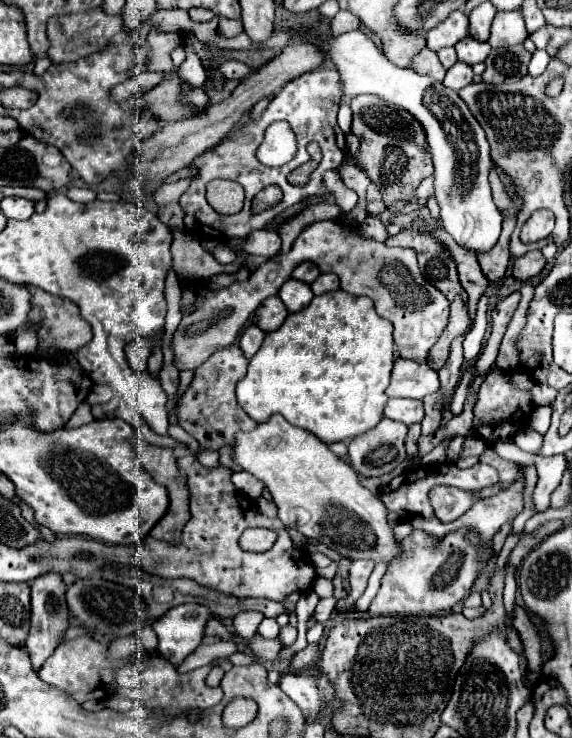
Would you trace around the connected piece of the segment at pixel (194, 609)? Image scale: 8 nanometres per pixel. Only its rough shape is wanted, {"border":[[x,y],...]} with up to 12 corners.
{"border":[[181,604],[155,620],[159,652],[179,666],[203,638],[209,610]]}

